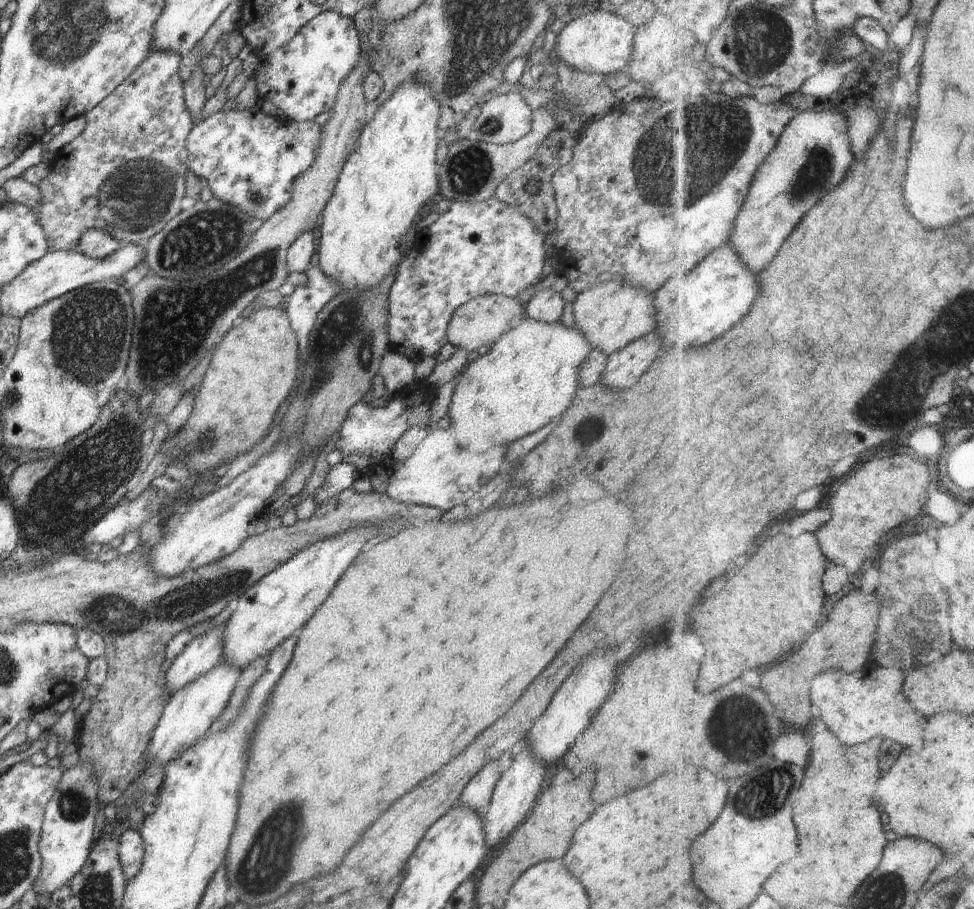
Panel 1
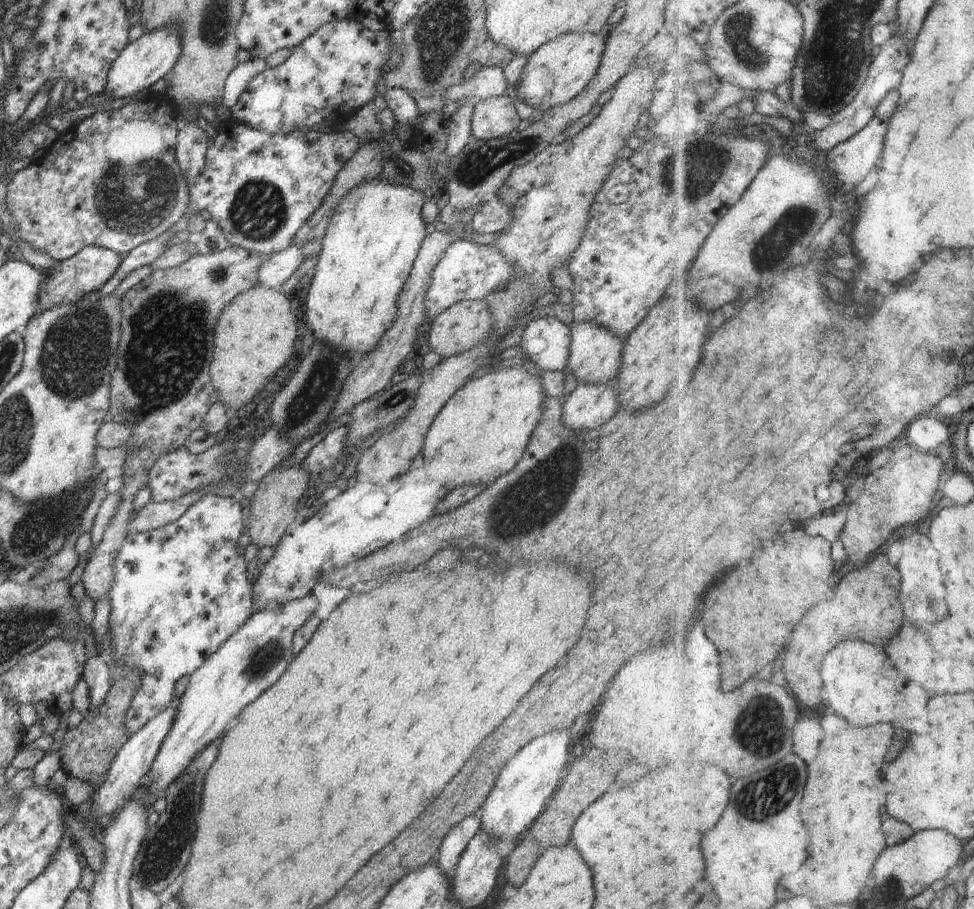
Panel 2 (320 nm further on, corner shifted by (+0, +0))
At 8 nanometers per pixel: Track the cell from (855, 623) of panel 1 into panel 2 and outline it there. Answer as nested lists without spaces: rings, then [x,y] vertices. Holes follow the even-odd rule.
[[[878,556],[872,564],[850,572],[840,588],[836,600],[824,602],[810,612],[810,616],[800,624],[792,646],[786,656],[786,678],[790,684],[792,694],[810,708],[818,708],[824,700],[824,676],[822,666],[830,650],[834,650],[840,642],[848,638],[868,640],[880,646],[888,646],[894,636],[900,634],[906,614],[900,602],[900,588],[902,588],[902,574],[896,566],[890,564],[888,556]],[[856,608],[856,610],[846,610]]]

